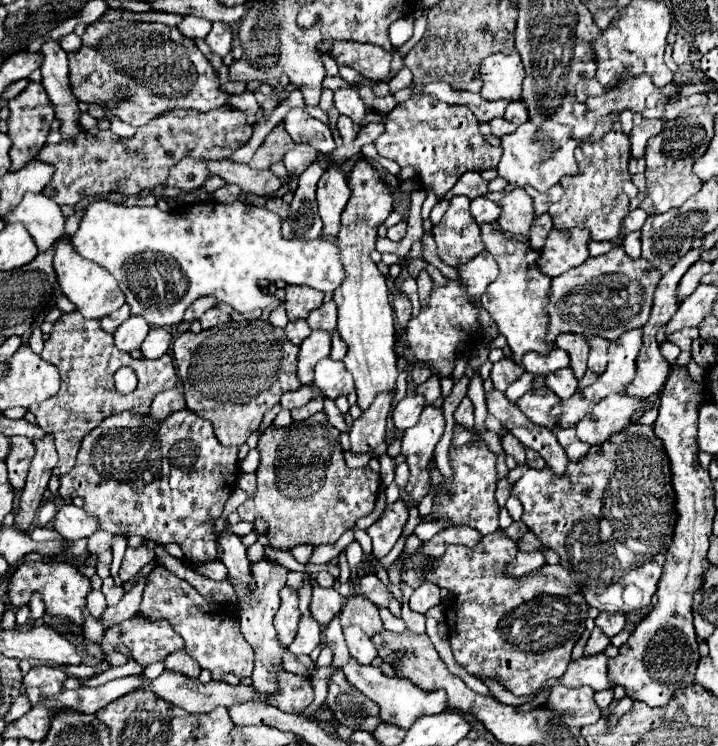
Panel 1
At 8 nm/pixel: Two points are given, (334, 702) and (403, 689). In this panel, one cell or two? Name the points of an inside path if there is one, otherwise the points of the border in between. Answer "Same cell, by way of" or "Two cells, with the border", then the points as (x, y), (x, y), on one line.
Two cells, with the border (342, 670), (352, 687), (357, 688), (357, 690), (360, 690), (365, 696), (373, 700), (375, 704), (379, 705), (382, 723)

